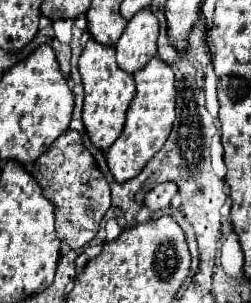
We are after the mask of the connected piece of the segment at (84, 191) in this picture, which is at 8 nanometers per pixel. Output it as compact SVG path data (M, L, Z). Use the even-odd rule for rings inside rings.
M74 129L64 131L42 157L30 167L36 181L42 185L44 195L56 207L56 233L70 249L82 249L90 243L100 227L102 217L110 207L110 187L92 155L86 155L82 135Z

